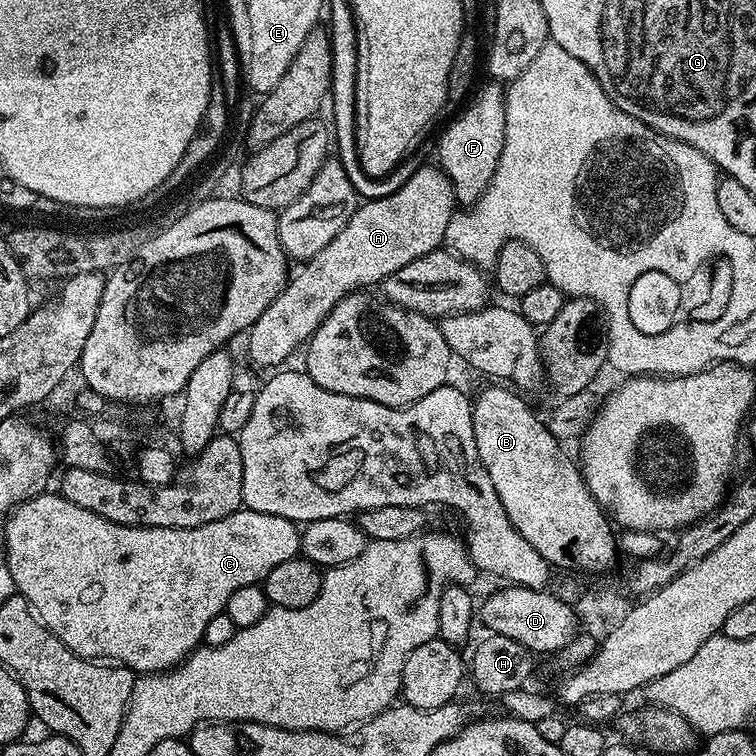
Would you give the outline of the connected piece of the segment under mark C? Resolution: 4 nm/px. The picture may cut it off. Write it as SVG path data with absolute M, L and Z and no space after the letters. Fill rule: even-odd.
M45 490L39 496L30 498L26 503L12 509L3 524L3 563L10 570L10 578L14 578L16 592L24 596L26 602L30 602L32 611L39 616L40 621L76 656L84 660L115 662L125 668L131 668L136 674L167 672L168 669L182 663L191 652L201 647L206 626L215 615L224 611L226 602L230 602L230 594L234 594L234 590L238 590L241 586L260 584L266 578L266 574L274 570L274 566L300 556L301 529L297 521L287 520L274 514L262 514L245 507L241 507L240 511L226 518L218 518L218 522L206 522L206 526L197 528L135 528L110 522L110 518L102 518L98 514L90 514L90 510L82 510L82 506L74 506L74 502L70 502L65 496L52 490Z

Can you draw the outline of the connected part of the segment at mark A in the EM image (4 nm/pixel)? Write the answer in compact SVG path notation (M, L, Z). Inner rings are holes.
M425 163L423 167L411 175L407 179L406 184L396 193L392 193L389 196L378 196L375 198L368 198L363 201L357 207L356 213L350 218L350 222L346 222L346 226L342 226L342 230L338 230L338 234L334 234L334 238L330 238L330 242L326 242L326 246L322 246L322 250L318 250L318 254L314 254L310 259L303 261L299 265L300 273L293 275L285 284L284 289L278 294L278 298L274 298L274 302L270 302L270 306L266 306L266 310L262 310L262 314L252 324L251 328L246 333L246 339L248 339L248 356L257 364L260 368L272 368L268 370L276 370L281 367L280 364L283 360L288 360L292 356L292 351L296 347L307 345L311 340L312 335L318 330L318 326L324 319L330 314L330 310L334 310L334 306L344 296L347 296L349 292L359 292L361 290L371 289L371 284L379 285L390 274L394 274L394 270L402 270L402 266L406 266L406 262L414 262L418 258L422 258L426 254L437 251L444 244L444 235L446 234L446 226L450 226L454 213L458 208L458 201L455 196L455 190L452 187L452 182L443 169L437 166L435 163Z

